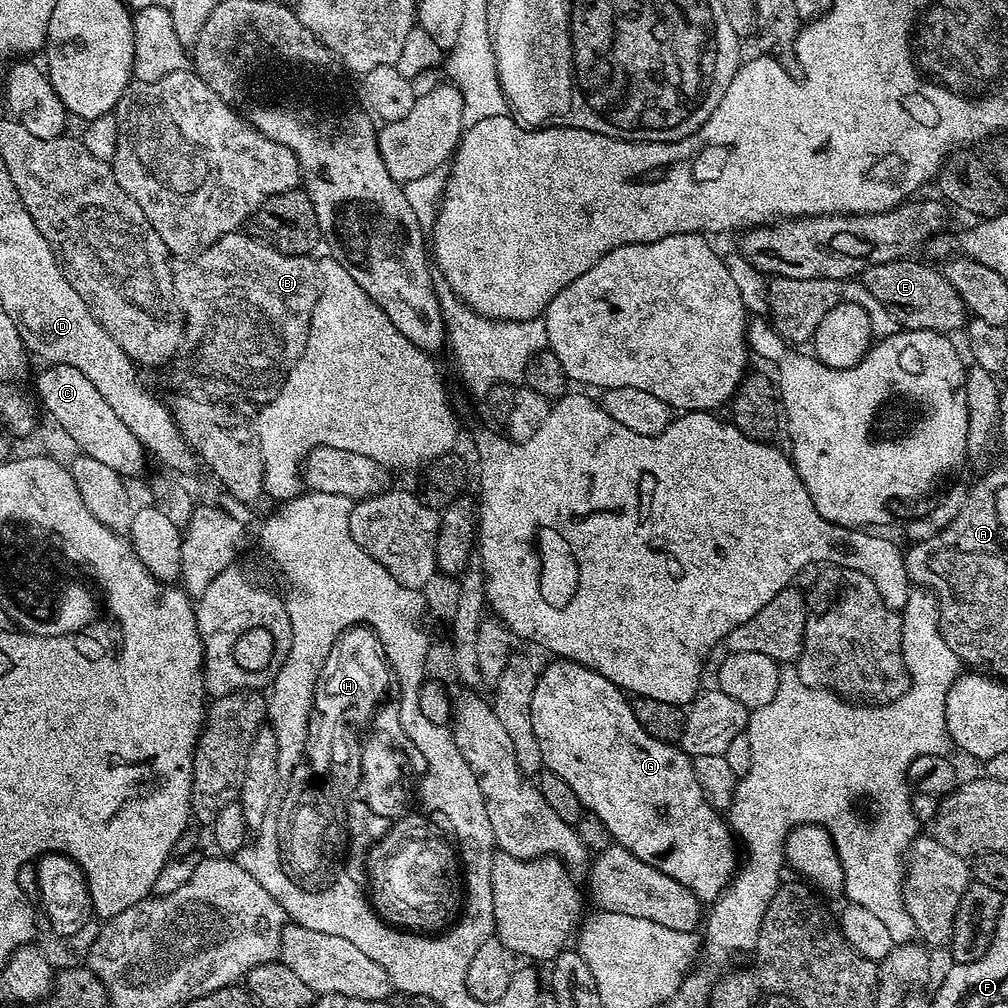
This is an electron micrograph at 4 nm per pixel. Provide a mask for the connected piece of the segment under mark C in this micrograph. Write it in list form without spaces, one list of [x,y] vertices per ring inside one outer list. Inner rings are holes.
[[[51,364],[45,367],[36,380],[36,392],[51,415],[51,421],[63,428],[77,443],[81,453],[90,458],[97,459],[98,462],[105,463],[120,476],[131,478],[135,472],[140,471],[144,466],[144,458],[146,459],[146,451],[140,440],[127,429],[126,424],[122,422],[118,414],[115,413],[109,405],[107,405],[106,398],[95,389],[90,378],[86,374],[82,374],[80,370],[74,366],[66,366],[65,364]]]

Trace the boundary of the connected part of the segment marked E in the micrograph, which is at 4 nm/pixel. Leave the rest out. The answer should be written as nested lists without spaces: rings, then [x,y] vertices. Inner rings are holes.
[[[905,258],[894,262],[882,262],[878,266],[870,266],[862,274],[862,283],[890,314],[905,329],[921,328],[931,332],[953,334],[965,327],[970,319],[968,307],[962,302],[958,290],[950,286],[939,267],[931,268],[928,264],[916,260],[920,258]]]

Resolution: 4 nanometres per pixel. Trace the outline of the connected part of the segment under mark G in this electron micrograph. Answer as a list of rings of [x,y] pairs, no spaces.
[[[556,658],[551,662],[553,664],[539,669],[534,686],[534,698],[530,702],[530,722],[534,722],[534,738],[538,738],[538,750],[542,750],[543,767],[547,771],[558,774],[558,778],[565,780],[574,790],[574,794],[578,794],[585,809],[591,815],[598,817],[602,826],[606,826],[606,830],[610,830],[613,841],[621,844],[626,850],[630,850],[630,854],[634,854],[634,858],[642,858],[642,862],[646,862],[646,866],[654,866],[654,870],[662,870],[662,874],[670,874],[670,878],[674,878],[674,882],[682,882],[682,886],[686,886],[686,890],[690,890],[701,902],[720,899],[720,895],[728,889],[733,876],[736,875],[738,844],[734,839],[732,829],[728,826],[727,819],[712,807],[712,803],[704,797],[702,786],[698,786],[698,778],[694,774],[692,765],[693,757],[686,755],[676,744],[667,744],[646,734],[646,730],[642,730],[638,718],[634,718],[631,699],[614,682],[602,678],[602,674],[573,660]]]

